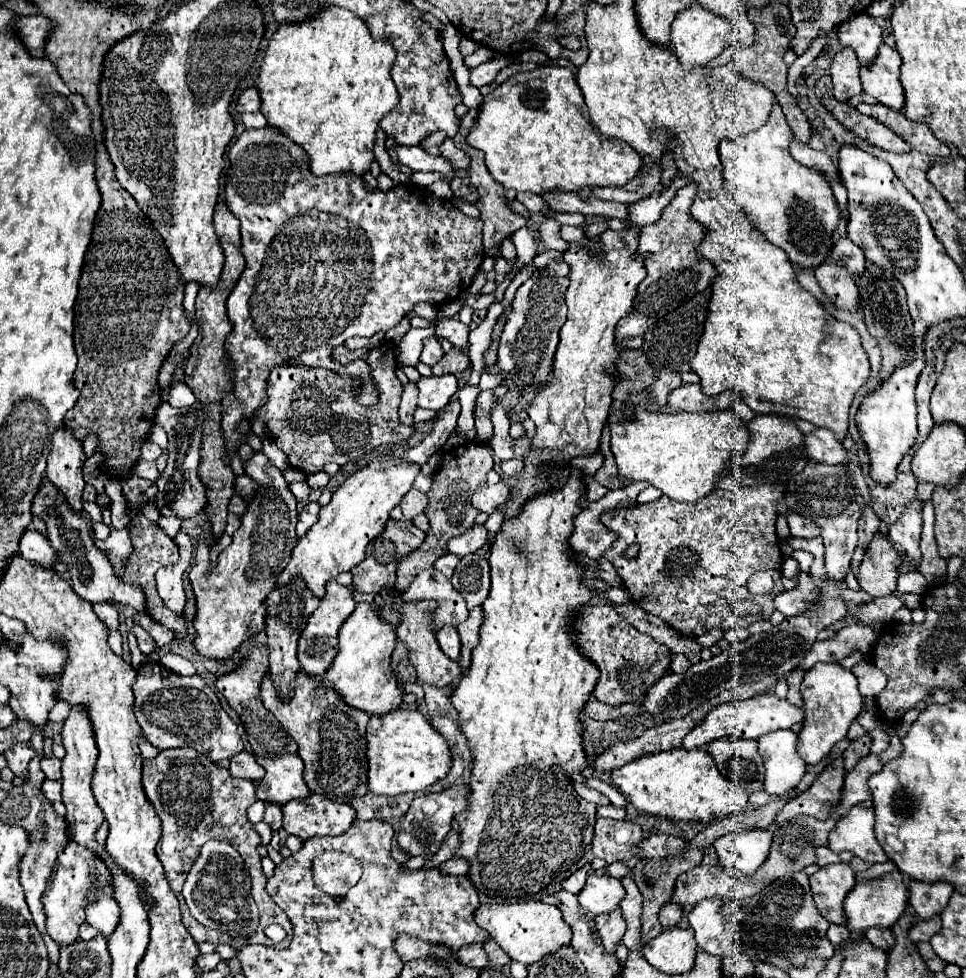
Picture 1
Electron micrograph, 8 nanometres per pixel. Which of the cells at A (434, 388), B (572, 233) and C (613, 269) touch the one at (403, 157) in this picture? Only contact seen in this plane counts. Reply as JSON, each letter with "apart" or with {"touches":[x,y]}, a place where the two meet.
{"A":"apart","B":"apart","C":"apart"}

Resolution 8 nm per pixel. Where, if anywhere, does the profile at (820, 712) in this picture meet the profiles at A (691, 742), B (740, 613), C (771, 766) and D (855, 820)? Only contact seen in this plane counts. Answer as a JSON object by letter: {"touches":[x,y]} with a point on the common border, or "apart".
{"A":{"touches":[804,714]},"B":"apart","C":{"touches":[797,752]},"D":"apart"}

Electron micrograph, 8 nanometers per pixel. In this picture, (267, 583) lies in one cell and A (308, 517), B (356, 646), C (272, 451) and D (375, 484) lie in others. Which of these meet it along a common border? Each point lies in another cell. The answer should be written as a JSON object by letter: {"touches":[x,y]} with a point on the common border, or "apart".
{"A":{"touches":[296,525]},"B":"apart","C":{"touches":[270,461]},"D":{"touches":[287,563]}}

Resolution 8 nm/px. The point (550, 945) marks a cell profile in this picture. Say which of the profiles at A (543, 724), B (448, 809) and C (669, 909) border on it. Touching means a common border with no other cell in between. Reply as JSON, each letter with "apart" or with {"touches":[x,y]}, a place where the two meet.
{"A":{"touches":[518,900]},"B":"apart","C":"apart"}

